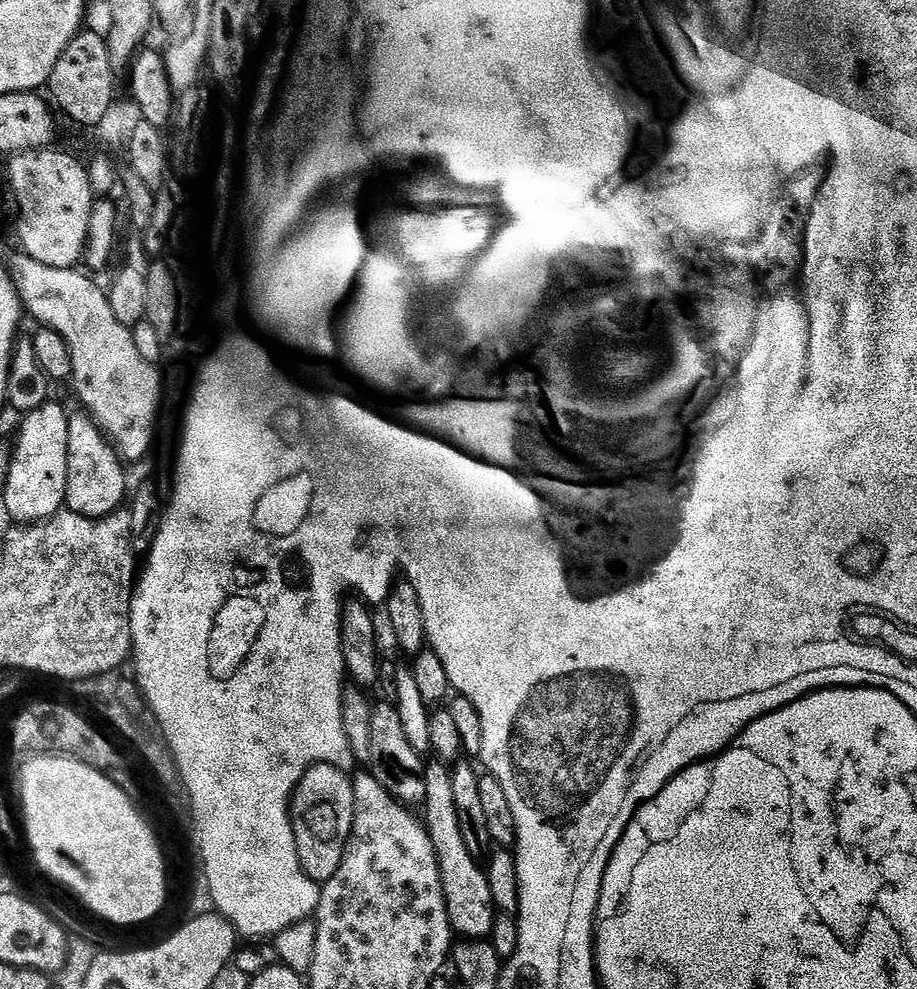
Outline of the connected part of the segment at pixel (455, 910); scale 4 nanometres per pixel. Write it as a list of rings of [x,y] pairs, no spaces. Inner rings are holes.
[[[432,762],[428,769],[423,769],[425,794],[422,805],[423,823],[428,829],[428,837],[434,848],[438,870],[442,884],[442,894],[448,911],[448,922],[453,933],[464,940],[484,940],[492,935],[492,921],[494,919],[494,907],[490,896],[490,889],[487,885],[487,874],[483,867],[476,865],[474,854],[466,850],[466,844],[462,842],[462,830],[458,827],[458,812],[454,810],[454,786],[452,776],[446,771],[445,765],[439,762]]]

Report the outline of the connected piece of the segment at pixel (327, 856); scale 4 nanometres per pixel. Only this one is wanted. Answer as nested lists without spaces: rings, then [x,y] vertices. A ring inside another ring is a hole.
[[[316,764],[308,769],[290,794],[290,823],[292,826],[292,844],[300,859],[300,871],[309,880],[323,882],[334,878],[334,870],[342,862],[346,842],[352,836],[352,810],[356,799],[352,797],[352,780],[344,777],[333,764]]]

